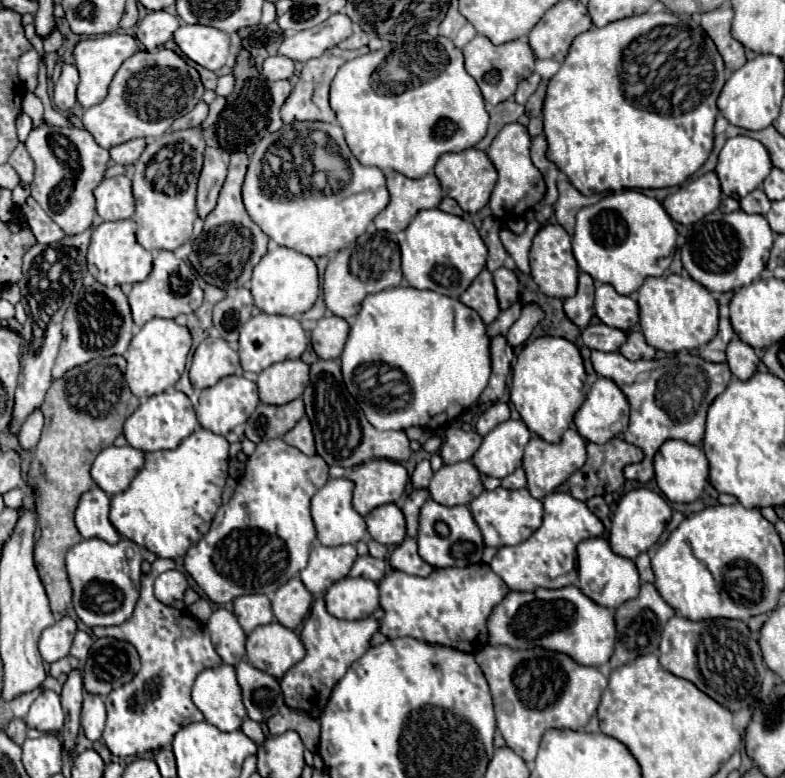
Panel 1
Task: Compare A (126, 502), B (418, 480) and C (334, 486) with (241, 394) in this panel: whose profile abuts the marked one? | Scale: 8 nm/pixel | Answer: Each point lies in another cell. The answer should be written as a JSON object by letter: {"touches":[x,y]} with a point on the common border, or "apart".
{"A":{"touches":[211,430]},"B":"apart","C":"apart"}

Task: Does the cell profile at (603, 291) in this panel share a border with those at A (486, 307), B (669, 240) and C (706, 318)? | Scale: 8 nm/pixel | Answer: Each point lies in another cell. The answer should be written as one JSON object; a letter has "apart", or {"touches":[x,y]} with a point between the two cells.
{"A":"apart","B":{"touches":[615,289]},"C":{"touches":[638,311]}}

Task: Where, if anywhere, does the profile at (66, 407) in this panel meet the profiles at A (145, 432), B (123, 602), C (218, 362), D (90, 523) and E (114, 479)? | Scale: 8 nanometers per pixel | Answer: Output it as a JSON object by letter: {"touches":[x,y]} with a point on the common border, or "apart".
{"A":{"touches":[129,415]},"B":{"touches":[67,573]},"C":"apart","D":{"touches":[74,512]},"E":{"touches":[93,461]}}

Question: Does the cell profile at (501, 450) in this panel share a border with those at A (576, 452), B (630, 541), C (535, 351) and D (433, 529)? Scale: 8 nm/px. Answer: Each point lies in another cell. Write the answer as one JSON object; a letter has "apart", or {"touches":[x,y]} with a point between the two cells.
{"A":{"touches":[523,450]},"B":"apart","C":{"touches":[527,427]},"D":"apart"}

